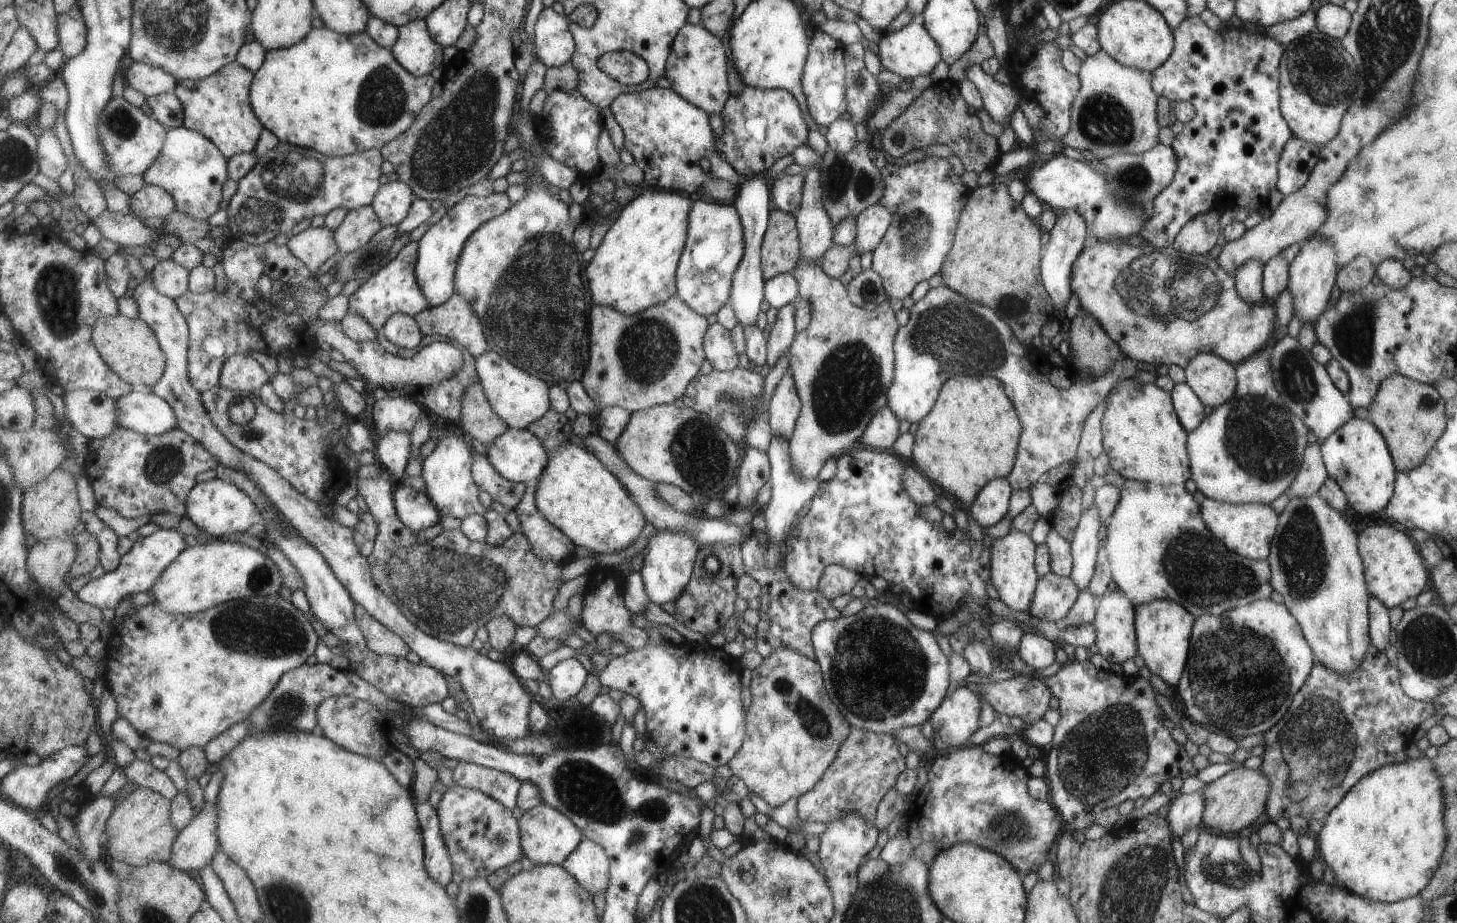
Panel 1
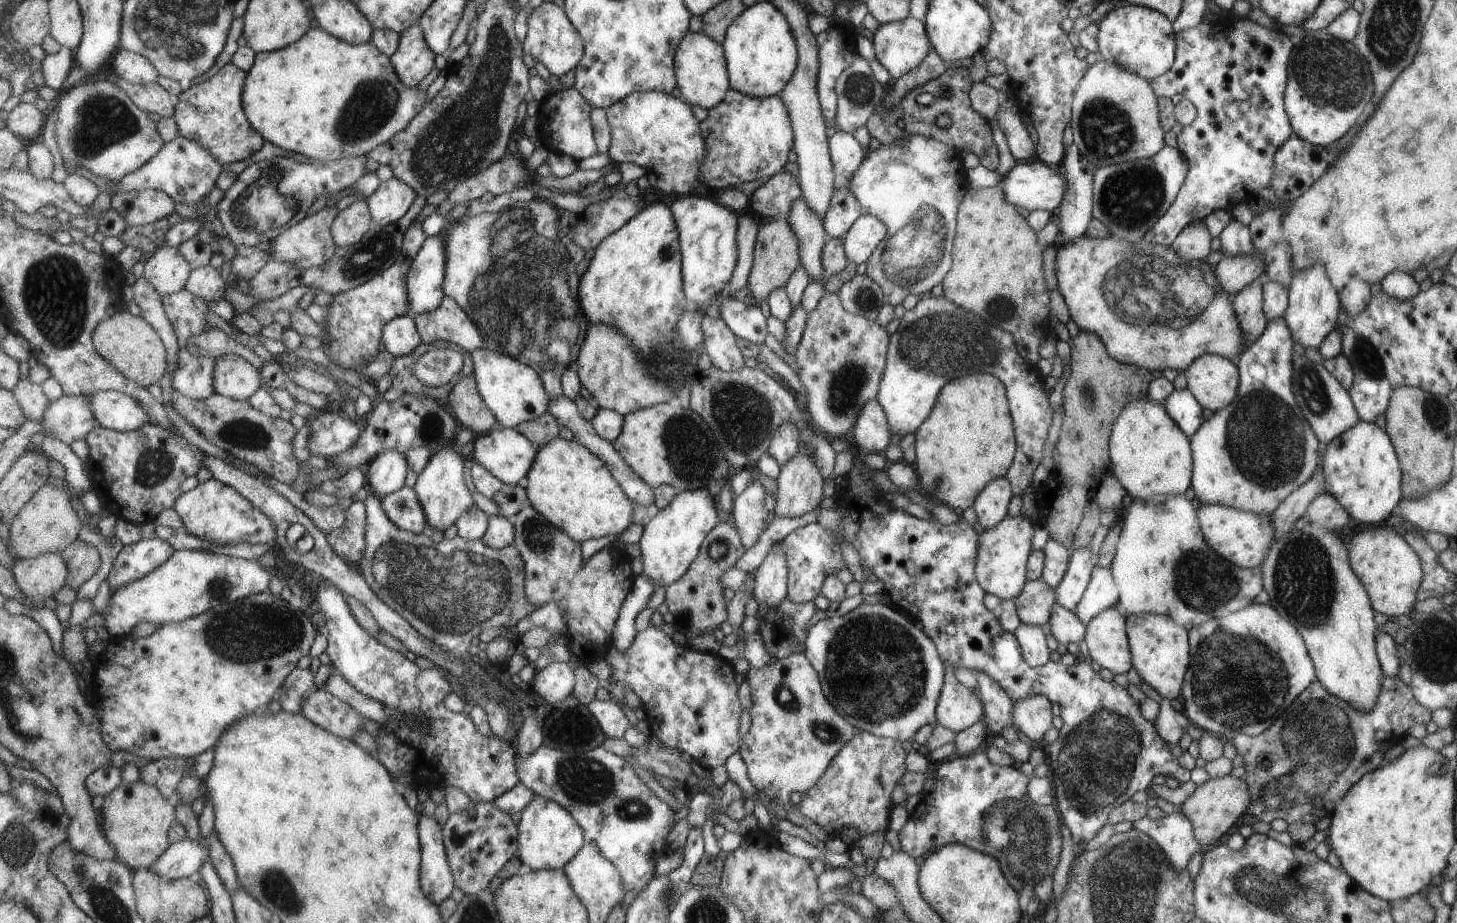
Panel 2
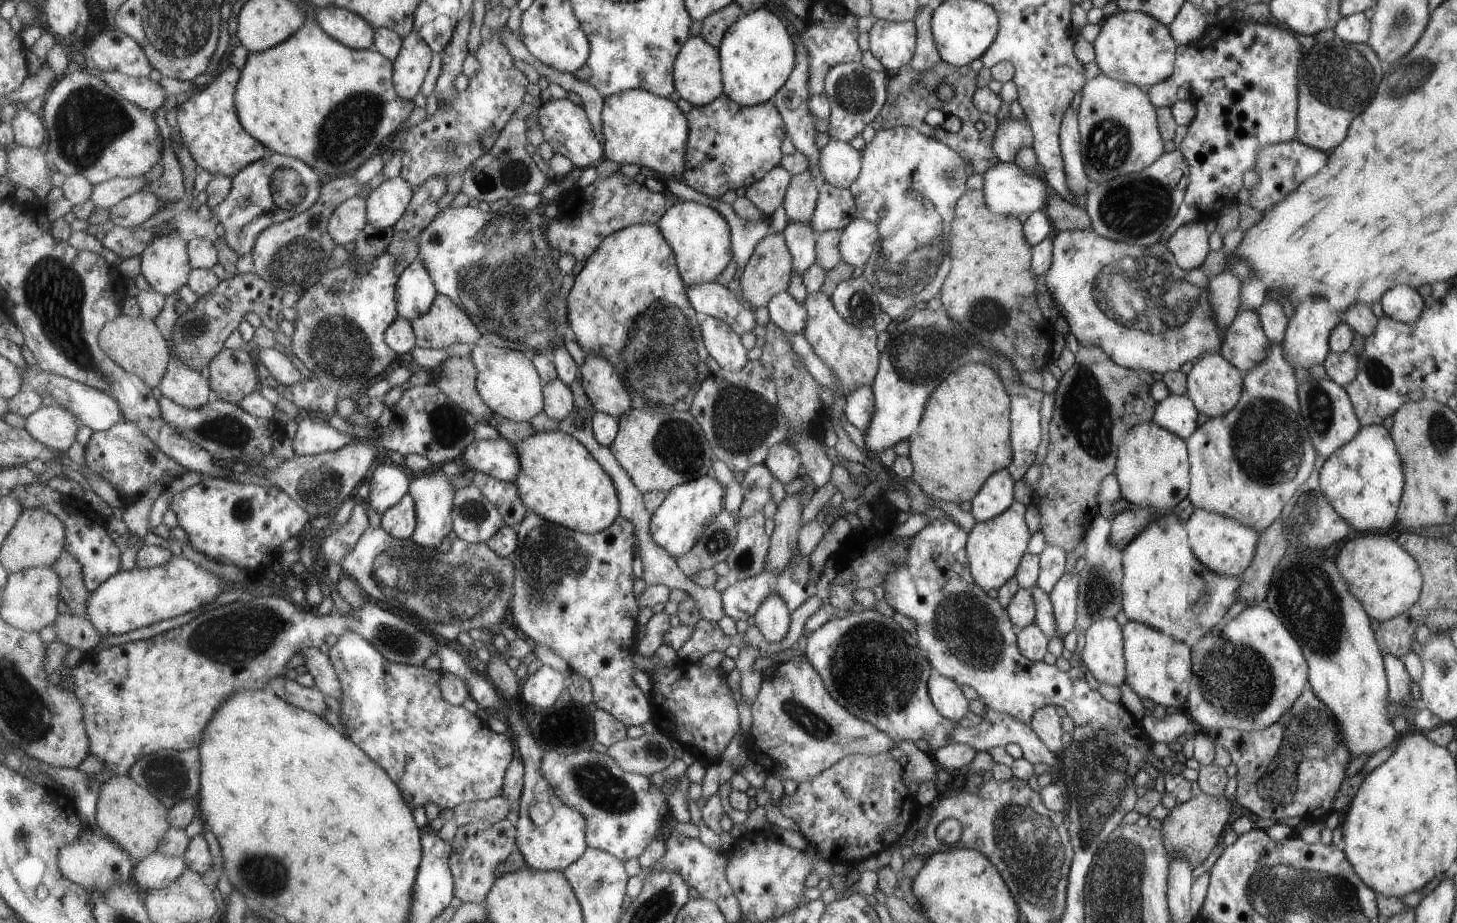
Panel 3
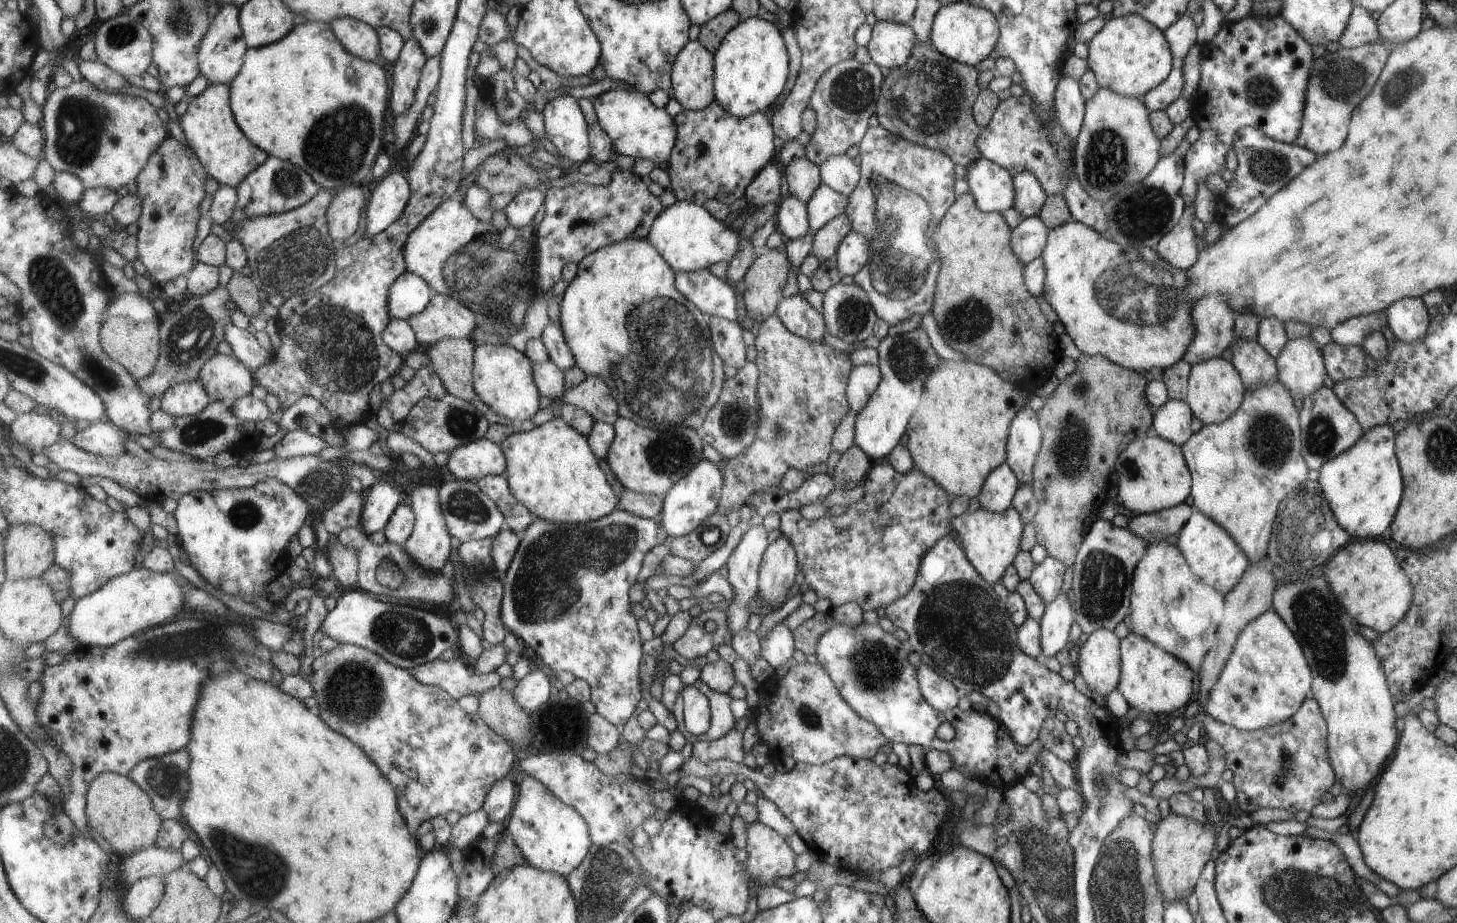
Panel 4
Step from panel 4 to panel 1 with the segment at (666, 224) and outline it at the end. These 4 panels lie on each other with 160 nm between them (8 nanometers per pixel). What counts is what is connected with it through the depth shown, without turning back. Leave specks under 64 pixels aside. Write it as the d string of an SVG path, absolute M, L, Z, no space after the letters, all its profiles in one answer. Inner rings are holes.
M691 201L686 232L686 245L676 277L677 296L691 310L707 317L729 302L734 272L745 249L741 216L732 204Z

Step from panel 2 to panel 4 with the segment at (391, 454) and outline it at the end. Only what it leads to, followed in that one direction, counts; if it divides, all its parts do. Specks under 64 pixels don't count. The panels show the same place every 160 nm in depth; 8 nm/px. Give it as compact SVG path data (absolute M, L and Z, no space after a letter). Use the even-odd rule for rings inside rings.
M386 479L375 482L366 492L361 527L367 534L384 530L393 513L403 502L403 491Z

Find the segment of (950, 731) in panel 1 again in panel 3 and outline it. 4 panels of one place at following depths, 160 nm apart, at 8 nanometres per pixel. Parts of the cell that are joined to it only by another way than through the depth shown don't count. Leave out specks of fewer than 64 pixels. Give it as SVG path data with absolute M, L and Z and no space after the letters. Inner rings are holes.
M934 671L927 678L927 693L933 707L937 713L955 722L969 711L968 700L963 697L959 687L958 683Z

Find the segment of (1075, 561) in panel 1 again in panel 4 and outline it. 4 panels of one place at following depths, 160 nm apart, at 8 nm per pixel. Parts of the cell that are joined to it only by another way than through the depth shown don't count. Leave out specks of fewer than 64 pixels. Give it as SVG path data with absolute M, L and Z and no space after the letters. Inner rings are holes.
M1061 592L1045 605L1045 610L1038 620L1040 626L1040 654L1038 659L1054 656L1066 646L1069 627L1074 621L1072 605L1067 602L1067 595Z

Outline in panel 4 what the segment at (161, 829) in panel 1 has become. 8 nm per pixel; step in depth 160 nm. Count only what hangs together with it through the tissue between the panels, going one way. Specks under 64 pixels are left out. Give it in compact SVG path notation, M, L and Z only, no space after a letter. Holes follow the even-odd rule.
M107 772L98 774L88 788L86 813L90 826L97 831L112 846L118 854L132 855L137 851L155 846L164 819L155 810L151 797L130 776Z

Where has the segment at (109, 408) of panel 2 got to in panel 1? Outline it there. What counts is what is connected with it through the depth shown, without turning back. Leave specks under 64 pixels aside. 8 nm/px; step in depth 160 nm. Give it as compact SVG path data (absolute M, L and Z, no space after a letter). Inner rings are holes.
M134 391L118 400L119 427L147 435L163 435L179 427L173 406L153 392Z

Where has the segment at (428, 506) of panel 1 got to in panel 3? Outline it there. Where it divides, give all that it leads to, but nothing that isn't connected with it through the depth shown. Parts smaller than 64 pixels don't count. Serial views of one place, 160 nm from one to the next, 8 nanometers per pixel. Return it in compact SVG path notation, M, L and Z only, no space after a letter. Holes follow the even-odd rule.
M409 492L398 505L393 506L381 516L381 525L395 538L411 539L417 528L418 512L416 500Z

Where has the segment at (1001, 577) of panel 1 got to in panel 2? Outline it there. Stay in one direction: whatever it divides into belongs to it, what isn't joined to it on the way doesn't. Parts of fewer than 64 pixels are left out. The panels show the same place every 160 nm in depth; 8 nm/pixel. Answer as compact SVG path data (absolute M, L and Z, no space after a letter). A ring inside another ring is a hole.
M1006 515L993 528L984 529L978 535L978 561L975 562L975 578L988 594L999 600L1012 601L1019 596L1028 581L1026 564L1031 553L1033 523L1027 517Z

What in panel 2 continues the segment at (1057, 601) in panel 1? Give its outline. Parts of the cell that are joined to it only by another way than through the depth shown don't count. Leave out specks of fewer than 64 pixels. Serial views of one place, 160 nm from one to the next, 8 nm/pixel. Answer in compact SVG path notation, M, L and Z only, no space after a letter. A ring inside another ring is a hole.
M1028 580L1019 596L1012 600L1022 624L1043 627L1049 620L1055 602L1055 590L1043 580Z

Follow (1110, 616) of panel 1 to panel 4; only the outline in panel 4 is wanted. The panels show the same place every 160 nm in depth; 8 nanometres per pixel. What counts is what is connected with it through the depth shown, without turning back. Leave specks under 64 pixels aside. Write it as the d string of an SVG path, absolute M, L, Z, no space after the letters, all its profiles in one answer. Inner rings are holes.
M1098 628L1090 632L1085 642L1076 648L1078 660L1074 665L1075 671L1081 675L1091 692L1106 697L1118 685L1118 676L1121 672L1120 644L1121 640L1117 639L1112 631Z

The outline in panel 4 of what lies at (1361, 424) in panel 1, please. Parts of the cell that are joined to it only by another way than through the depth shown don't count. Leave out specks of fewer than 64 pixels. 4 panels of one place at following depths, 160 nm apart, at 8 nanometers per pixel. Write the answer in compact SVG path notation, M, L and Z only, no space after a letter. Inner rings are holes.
M1377 425L1363 432L1349 449L1339 453L1318 468L1318 483L1337 524L1353 539L1380 539L1383 530L1391 524L1402 500L1405 488L1397 451L1394 449L1396 434L1389 425Z

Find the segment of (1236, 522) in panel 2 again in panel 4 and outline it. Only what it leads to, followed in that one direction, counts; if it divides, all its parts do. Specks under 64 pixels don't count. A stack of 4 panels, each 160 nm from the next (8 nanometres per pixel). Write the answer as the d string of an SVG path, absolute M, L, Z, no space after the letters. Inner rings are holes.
M1193 511L1185 524L1178 530L1175 546L1182 551L1190 565L1190 569L1203 579L1209 586L1214 587L1224 596L1239 582L1249 565L1249 559L1238 548L1234 539L1218 523L1213 522L1202 512Z

